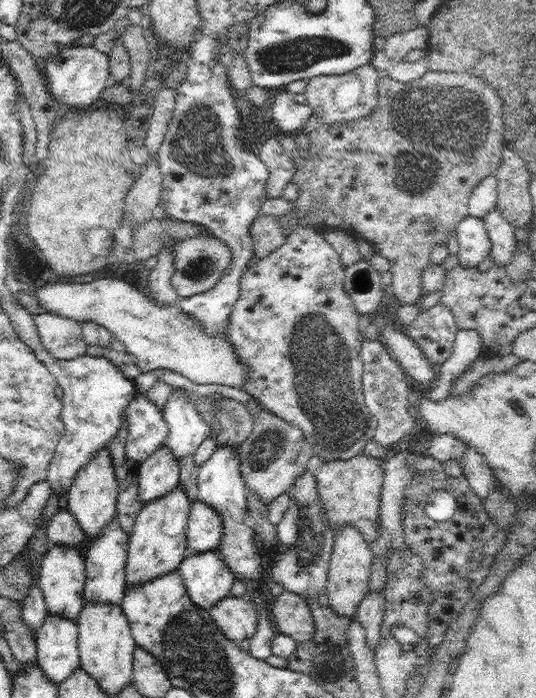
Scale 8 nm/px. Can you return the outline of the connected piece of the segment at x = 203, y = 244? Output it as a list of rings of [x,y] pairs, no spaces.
[[[198,233],[177,242],[174,250],[174,274],[171,278],[172,286],[183,297],[189,297],[207,290],[212,290],[220,280],[224,270],[232,262],[232,253],[224,241],[216,238],[212,233]]]

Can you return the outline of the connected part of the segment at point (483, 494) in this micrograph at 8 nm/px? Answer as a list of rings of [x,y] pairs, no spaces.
[[[466,447],[459,463],[464,471],[463,475],[480,499],[487,498],[488,491],[499,486],[499,480],[492,473],[488,462],[476,449]]]

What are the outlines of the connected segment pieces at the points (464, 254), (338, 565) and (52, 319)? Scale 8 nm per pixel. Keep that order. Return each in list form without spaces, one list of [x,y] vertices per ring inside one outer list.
[[[466,215],[458,223],[459,264],[468,268],[477,267],[491,254],[492,242],[481,218]]]
[[[348,524],[341,530],[334,531],[335,543],[331,554],[331,561],[327,576],[327,595],[330,607],[338,613],[350,617],[355,625],[356,611],[362,599],[369,594],[369,582],[371,577],[371,566],[374,559],[375,549],[368,545],[363,535]]]
[[[35,309],[33,320],[40,334],[42,346],[54,358],[72,360],[87,354],[88,343],[82,336],[80,321],[38,309]]]

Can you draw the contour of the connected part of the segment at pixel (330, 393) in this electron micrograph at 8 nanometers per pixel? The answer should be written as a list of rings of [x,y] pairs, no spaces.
[[[298,227],[292,231],[284,244],[276,248],[270,255],[256,261],[250,265],[241,276],[240,297],[234,303],[230,313],[230,323],[228,323],[227,335],[232,345],[234,353],[240,355],[240,361],[248,367],[248,382],[242,386],[243,390],[252,395],[258,404],[268,411],[277,414],[279,418],[298,426],[305,435],[306,441],[312,446],[314,455],[320,458],[323,463],[333,462],[334,460],[349,460],[354,456],[360,456],[368,441],[372,440],[376,433],[377,421],[373,418],[370,410],[364,404],[363,395],[363,360],[360,356],[362,349],[362,336],[360,334],[359,312],[354,306],[350,294],[344,290],[344,265],[340,261],[340,255],[334,247],[324,238],[322,231],[312,229],[312,227]]]

